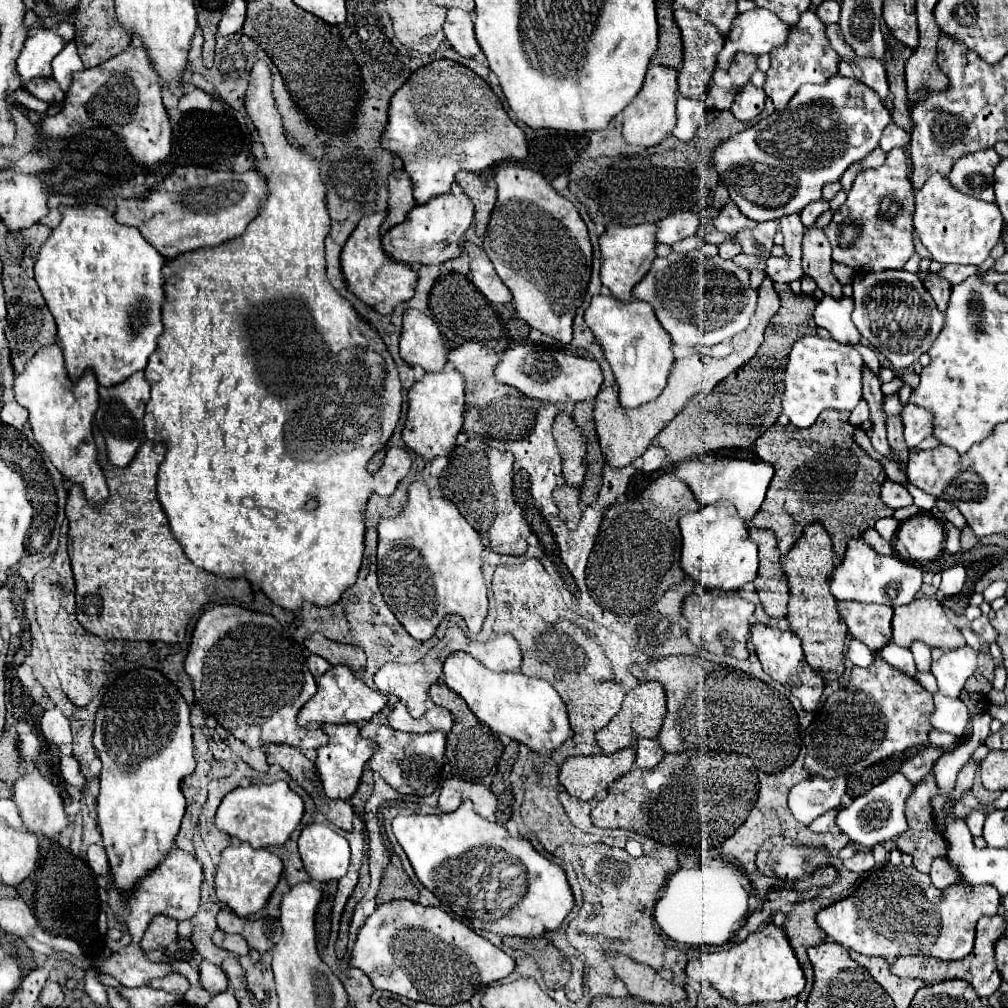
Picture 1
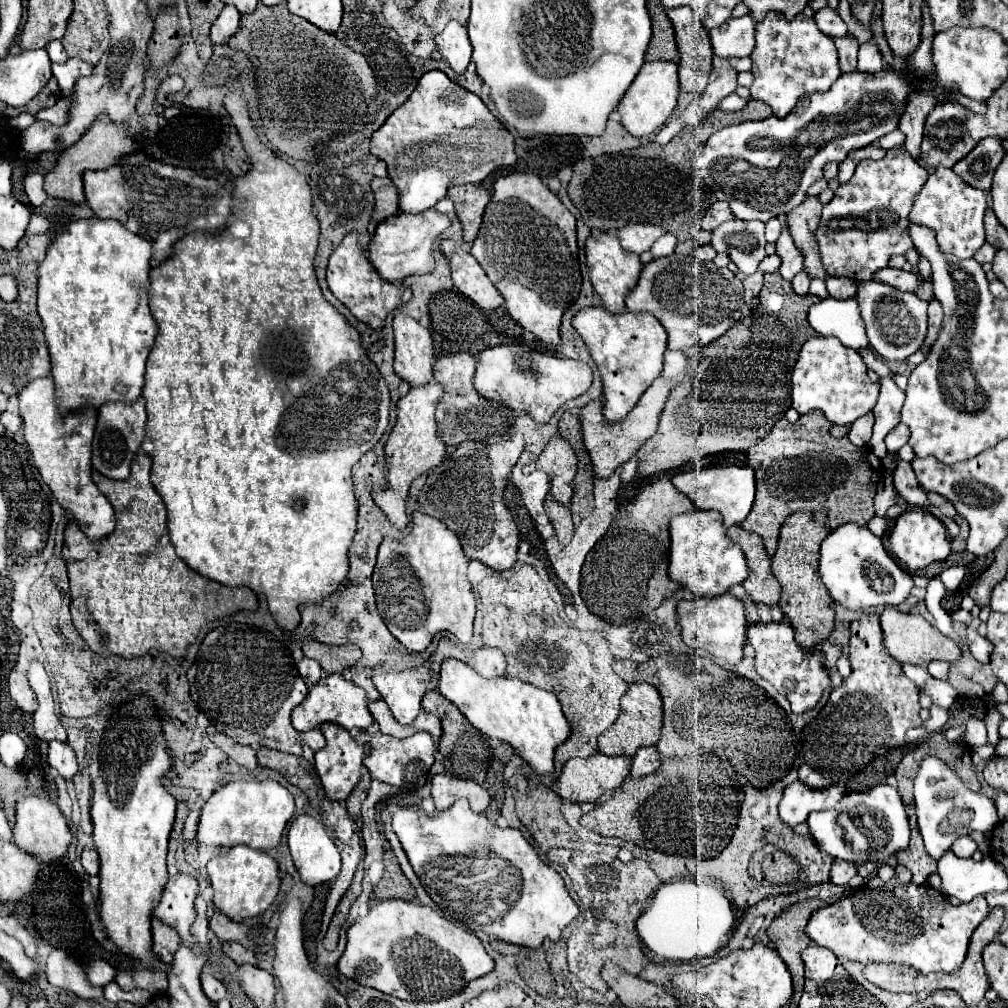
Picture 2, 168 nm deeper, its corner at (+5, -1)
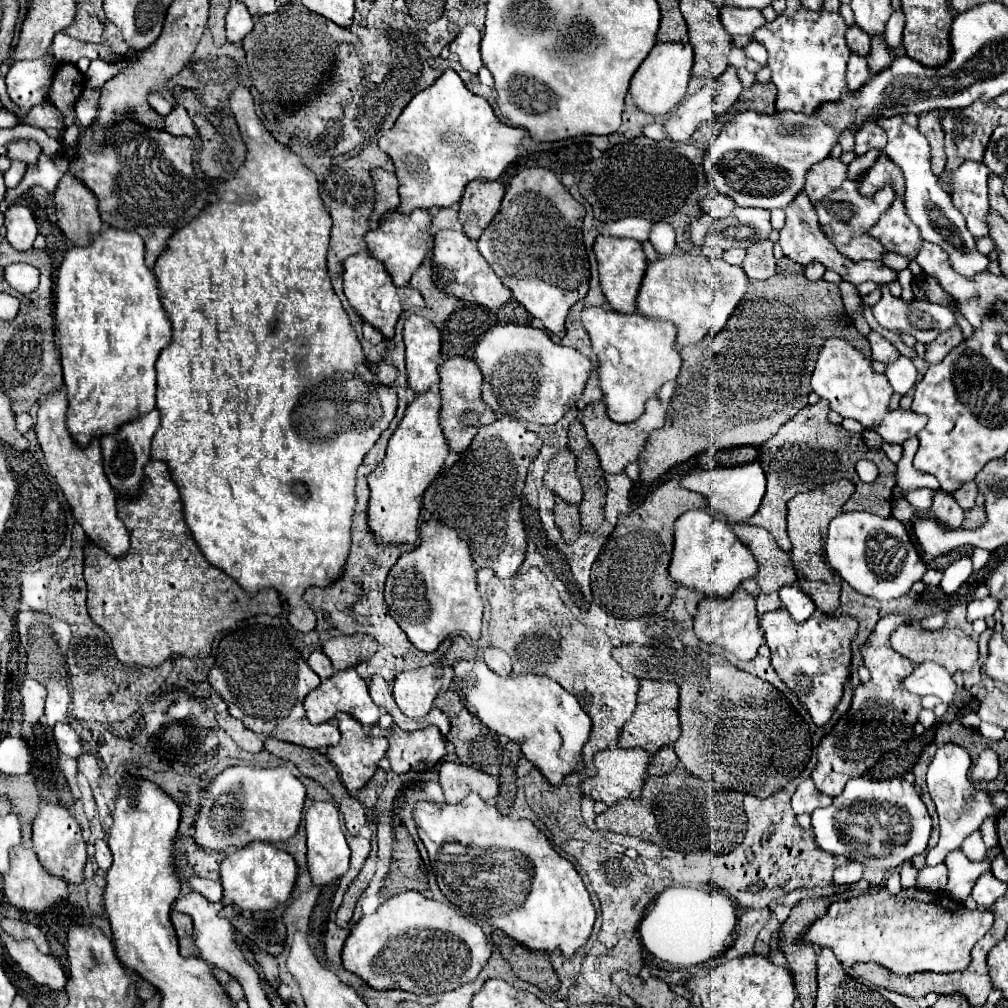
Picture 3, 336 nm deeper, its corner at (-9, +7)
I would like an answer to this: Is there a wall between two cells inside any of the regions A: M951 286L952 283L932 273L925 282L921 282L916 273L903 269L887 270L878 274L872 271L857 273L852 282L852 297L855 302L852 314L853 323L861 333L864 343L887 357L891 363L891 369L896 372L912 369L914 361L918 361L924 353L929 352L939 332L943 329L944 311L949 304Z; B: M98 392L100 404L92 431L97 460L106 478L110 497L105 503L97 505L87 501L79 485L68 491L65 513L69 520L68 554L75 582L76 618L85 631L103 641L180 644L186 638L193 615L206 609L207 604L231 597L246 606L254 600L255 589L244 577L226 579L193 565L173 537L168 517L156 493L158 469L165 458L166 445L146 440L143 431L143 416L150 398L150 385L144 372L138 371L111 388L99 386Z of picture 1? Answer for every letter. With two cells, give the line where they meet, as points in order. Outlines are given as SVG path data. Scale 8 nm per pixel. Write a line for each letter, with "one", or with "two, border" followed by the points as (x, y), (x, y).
A: two, border (923, 282), (922, 284), (935, 305), (943, 312)
B: two, border (95, 425), (104, 440), (106, 457), (119, 467), (124, 467), (128, 464), (145, 439)

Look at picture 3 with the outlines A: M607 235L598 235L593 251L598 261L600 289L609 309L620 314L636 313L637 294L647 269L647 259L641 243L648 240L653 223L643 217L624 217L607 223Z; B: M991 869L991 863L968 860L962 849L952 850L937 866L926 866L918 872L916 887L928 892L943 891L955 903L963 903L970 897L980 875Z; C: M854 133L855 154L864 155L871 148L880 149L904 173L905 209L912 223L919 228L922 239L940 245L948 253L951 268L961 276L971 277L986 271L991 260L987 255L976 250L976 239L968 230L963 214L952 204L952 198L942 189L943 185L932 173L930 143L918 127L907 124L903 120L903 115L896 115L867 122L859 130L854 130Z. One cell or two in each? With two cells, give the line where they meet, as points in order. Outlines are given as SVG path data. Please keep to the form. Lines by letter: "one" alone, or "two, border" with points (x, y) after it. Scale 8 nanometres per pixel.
A: two, border (606, 235), (633, 238), (641, 242)
B: two, border (942, 863), (947, 869), (944, 891)
C: two, border (873, 122), (877, 123), (886, 135), (886, 143), (882, 150)

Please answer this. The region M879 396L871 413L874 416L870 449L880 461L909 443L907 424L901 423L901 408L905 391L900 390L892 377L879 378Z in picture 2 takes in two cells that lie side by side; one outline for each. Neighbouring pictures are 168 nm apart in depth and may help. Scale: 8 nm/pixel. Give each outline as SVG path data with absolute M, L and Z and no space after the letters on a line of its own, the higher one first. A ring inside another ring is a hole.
M892 377L879 378L879 396L871 413L874 416L870 449L880 461L890 454L885 443L886 435L901 423L901 408L905 391L900 390Z
M898 423L898 425L886 435L885 443L887 451L890 454L897 453L902 446L909 443L911 436L910 430L907 428L907 424Z

